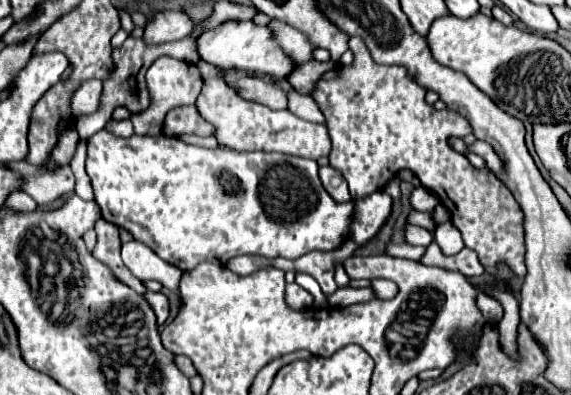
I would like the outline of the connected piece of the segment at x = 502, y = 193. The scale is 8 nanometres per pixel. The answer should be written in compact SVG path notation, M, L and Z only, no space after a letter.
M351 38L349 48L353 50L353 64L339 66L337 76L333 80L319 80L311 90L311 98L323 112L329 128L329 136L333 142L329 154L329 166L343 174L349 184L349 192L353 200L365 198L377 190L381 190L399 170L409 168L417 174L421 184L437 194L439 202L451 210L451 222L461 230L463 242L467 248L475 250L479 262L495 272L499 264L505 264L515 276L525 276L525 244L523 244L523 212L515 202L509 188L487 168L475 170L471 162L451 146L447 146L449 136L465 136L471 132L467 120L449 110L433 110L425 102L425 88L421 88L415 80L409 78L407 70L401 66L381 66L375 64L369 56L367 46L361 38Z

